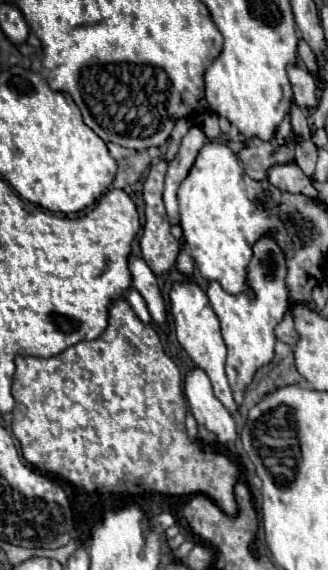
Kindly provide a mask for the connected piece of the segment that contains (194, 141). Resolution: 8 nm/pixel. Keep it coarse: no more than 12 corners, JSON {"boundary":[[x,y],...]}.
{"boundary":[[191,127],[165,175],[163,201],[179,223],[177,189],[189,173],[205,133]]}

